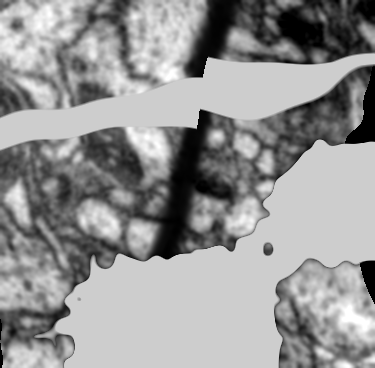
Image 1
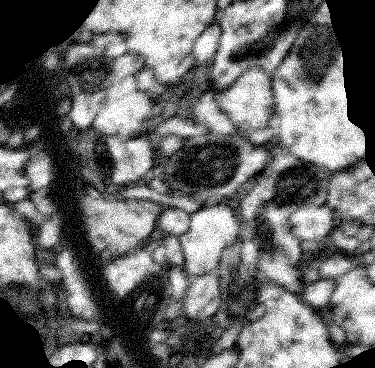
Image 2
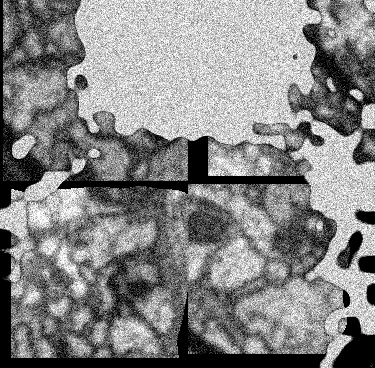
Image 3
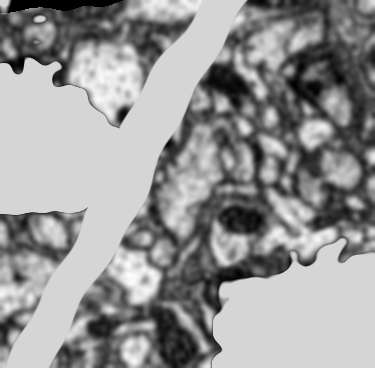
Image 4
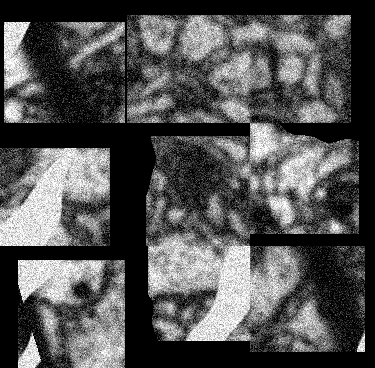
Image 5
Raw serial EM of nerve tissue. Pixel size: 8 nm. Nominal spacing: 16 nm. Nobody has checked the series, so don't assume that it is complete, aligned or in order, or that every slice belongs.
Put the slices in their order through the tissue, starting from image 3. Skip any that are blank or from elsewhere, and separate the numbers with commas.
3, 4, 5, 2, 1

